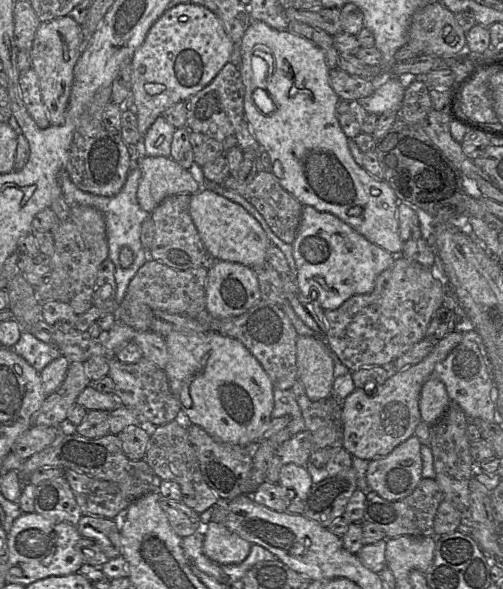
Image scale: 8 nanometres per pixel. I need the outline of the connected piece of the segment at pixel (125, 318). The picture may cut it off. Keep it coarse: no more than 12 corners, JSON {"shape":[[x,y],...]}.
{"shape":[[148,260],[116,319],[150,330],[152,312],[205,310],[208,270]]}

